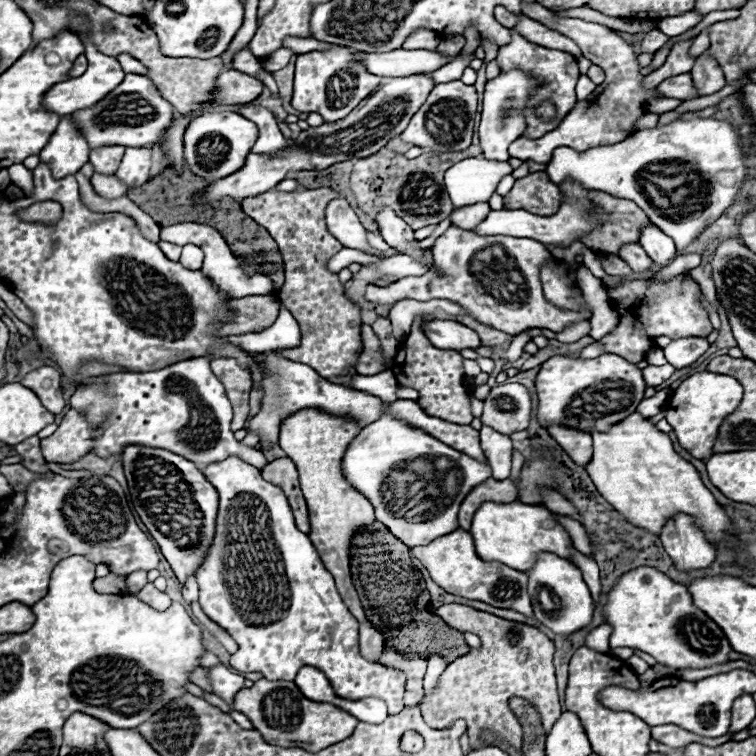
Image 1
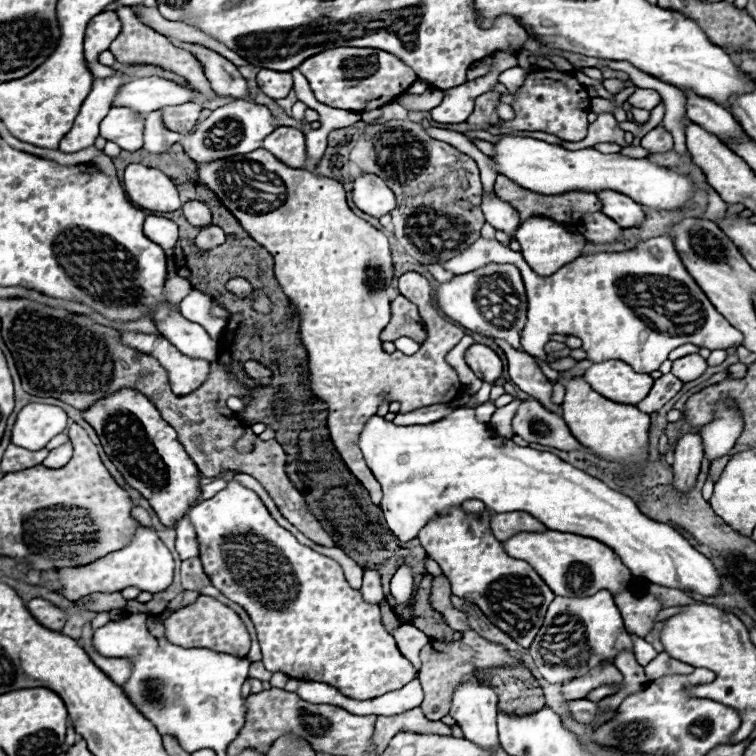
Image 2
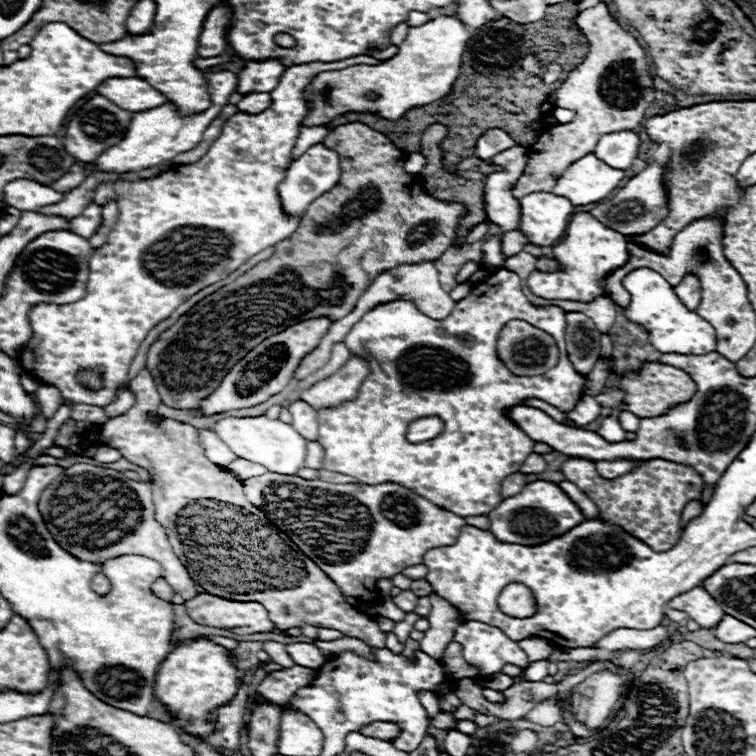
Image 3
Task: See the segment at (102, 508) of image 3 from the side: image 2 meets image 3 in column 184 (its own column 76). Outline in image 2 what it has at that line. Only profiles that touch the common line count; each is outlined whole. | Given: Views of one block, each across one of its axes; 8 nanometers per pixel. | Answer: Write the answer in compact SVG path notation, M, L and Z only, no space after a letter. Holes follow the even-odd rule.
M144 526L136 530L132 544L128 544L126 548L116 550L86 566L60 570L60 580L64 584L64 598L72 602L94 592L120 592L130 586L142 592L156 594L156 592L166 590L172 584L172 576L174 576L174 560L172 560L170 550L168 548L160 550L160 538L156 536L156 530L144 528Z

